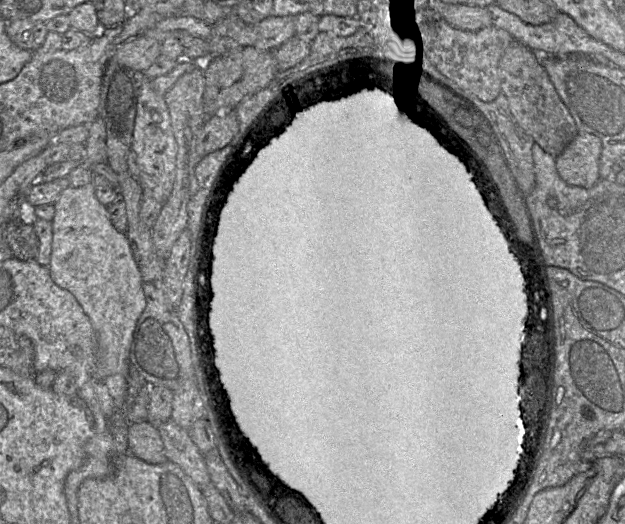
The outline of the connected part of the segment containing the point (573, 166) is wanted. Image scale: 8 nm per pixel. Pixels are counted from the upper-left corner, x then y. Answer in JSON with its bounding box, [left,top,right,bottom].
[556,133,602,187]

